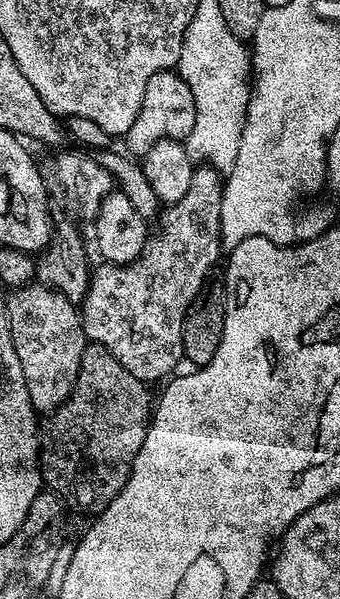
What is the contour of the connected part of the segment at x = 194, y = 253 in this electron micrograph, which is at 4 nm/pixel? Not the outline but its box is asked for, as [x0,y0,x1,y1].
[80,172,224,383]

